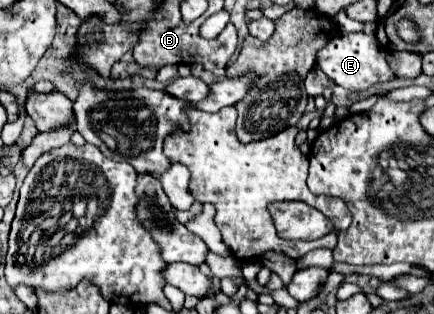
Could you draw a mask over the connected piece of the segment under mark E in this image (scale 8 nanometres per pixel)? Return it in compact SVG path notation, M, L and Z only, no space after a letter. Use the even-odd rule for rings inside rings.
M346 33L334 37L324 49L320 49L316 65L340 87L348 91L364 91L376 83L384 83L394 79L394 71L386 63L386 51L378 43L374 35L366 33Z

